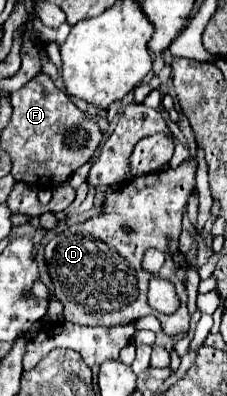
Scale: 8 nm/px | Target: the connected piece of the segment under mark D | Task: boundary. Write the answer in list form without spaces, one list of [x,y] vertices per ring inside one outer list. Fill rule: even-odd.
[[[188,157],[182,165],[176,169],[168,171],[156,171],[148,175],[140,175],[134,179],[128,179],[122,183],[122,187],[114,189],[112,185],[106,189],[104,199],[102,199],[102,209],[100,213],[92,215],[84,223],[70,225],[62,233],[58,233],[46,247],[44,247],[44,261],[50,277],[50,291],[52,295],[64,305],[64,319],[80,325],[102,325],[102,327],[112,327],[112,325],[124,325],[130,321],[136,321],[144,315],[154,315],[162,323],[162,331],[166,335],[182,335],[188,331],[190,323],[190,313],[186,307],[186,289],[174,275],[174,263],[172,263],[172,253],[168,249],[170,241],[178,241],[182,233],[182,215],[188,205],[188,201],[196,195],[196,169],[198,163],[196,159]],[[148,247],[160,249],[166,253],[166,263],[158,277],[170,281],[176,287],[176,295],[180,299],[180,307],[172,315],[164,315],[148,305],[148,281],[154,277],[152,273],[146,273],[142,269],[142,257]]]

